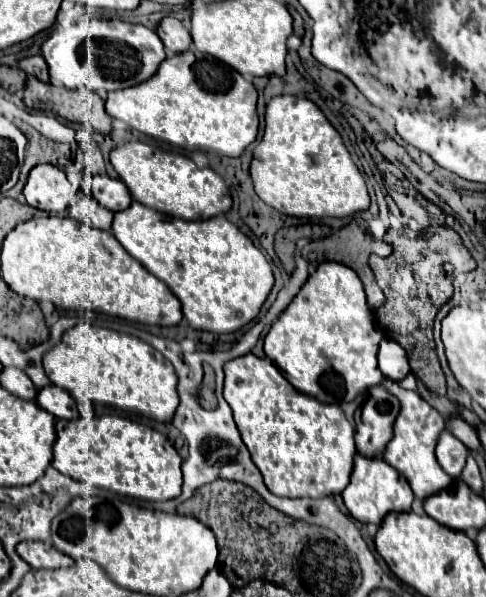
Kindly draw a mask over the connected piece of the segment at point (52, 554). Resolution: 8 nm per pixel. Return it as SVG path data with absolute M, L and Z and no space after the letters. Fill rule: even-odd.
M41 541L19 543L17 553L33 569L61 569L61 567L71 567L75 563L69 555L57 551L51 543L41 543Z

